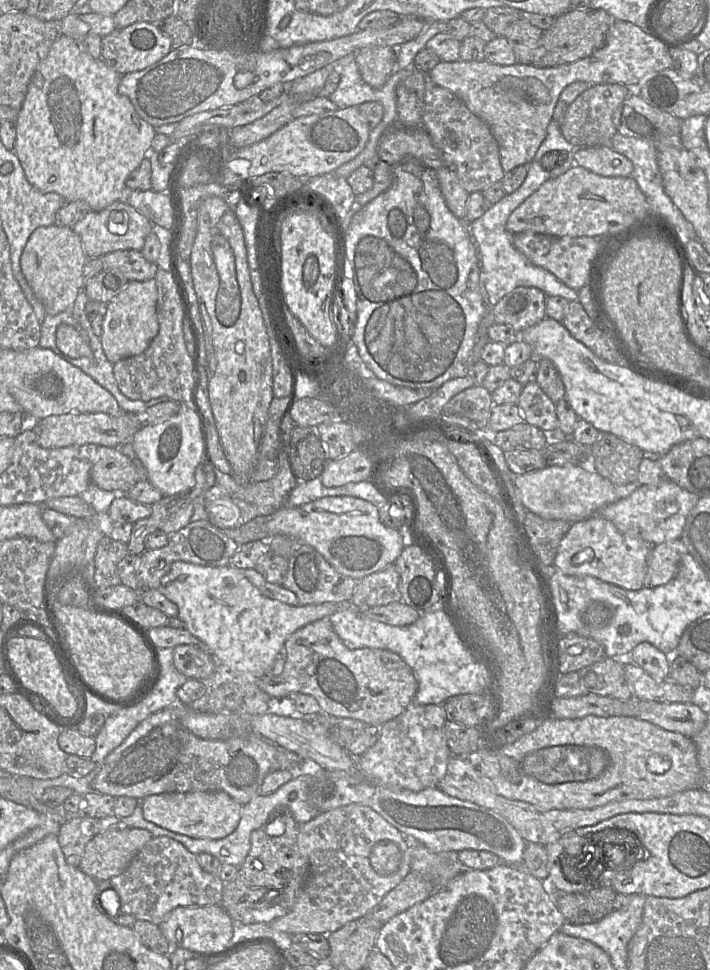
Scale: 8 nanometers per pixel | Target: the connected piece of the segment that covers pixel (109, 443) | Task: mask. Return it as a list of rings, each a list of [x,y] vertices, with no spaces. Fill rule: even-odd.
[[[68,413],[43,418],[32,431],[37,434],[37,444],[44,449],[85,444],[117,448],[125,443],[132,443],[134,435],[140,428],[142,427],[134,414],[121,413],[118,416],[110,416],[105,413]]]

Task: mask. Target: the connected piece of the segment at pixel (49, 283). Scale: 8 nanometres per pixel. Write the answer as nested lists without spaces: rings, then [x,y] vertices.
[[[59,225],[38,227],[30,235],[20,258],[22,273],[49,315],[71,310],[81,288],[81,275],[88,257],[73,228]]]

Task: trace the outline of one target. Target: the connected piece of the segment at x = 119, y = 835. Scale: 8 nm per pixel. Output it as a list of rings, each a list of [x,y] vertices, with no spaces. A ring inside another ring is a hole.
[[[119,822],[94,836],[85,846],[79,869],[95,880],[108,880],[121,874],[153,835],[145,829],[127,827]]]

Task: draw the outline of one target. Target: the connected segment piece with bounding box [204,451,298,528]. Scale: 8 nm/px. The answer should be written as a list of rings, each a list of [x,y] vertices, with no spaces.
[[[279,451],[276,475],[266,481],[252,482],[249,479],[238,479],[235,475],[225,474],[216,467],[214,472],[215,484],[204,493],[204,507],[209,522],[217,528],[239,527],[256,517],[274,513],[285,505],[288,495],[298,483],[285,451]]]

